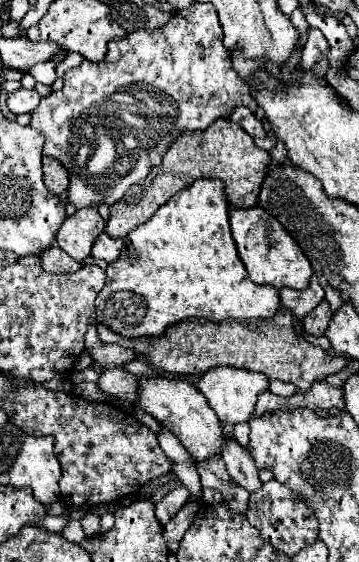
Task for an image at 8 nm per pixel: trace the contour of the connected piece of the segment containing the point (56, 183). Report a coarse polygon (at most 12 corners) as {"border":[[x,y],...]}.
{"border":[[43,155],[43,181],[53,195],[67,189],[67,169]]}

